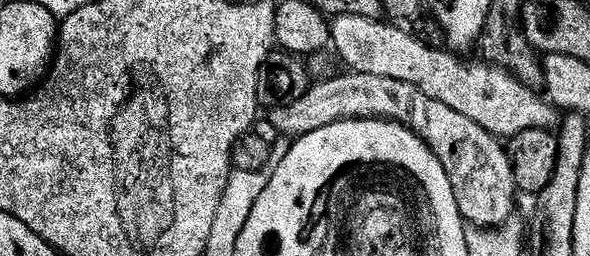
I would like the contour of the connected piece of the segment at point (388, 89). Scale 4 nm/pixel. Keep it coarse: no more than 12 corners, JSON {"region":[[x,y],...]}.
{"region":[[343,72],[267,114],[281,138],[397,121],[434,151],[465,222],[513,220],[508,150],[414,83]]}

